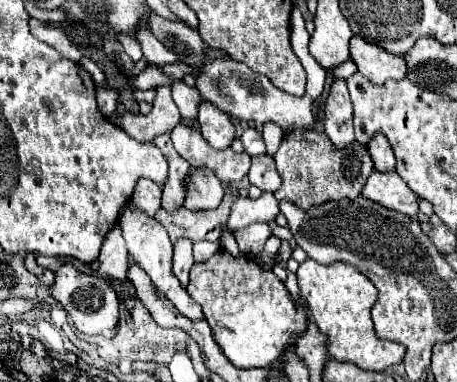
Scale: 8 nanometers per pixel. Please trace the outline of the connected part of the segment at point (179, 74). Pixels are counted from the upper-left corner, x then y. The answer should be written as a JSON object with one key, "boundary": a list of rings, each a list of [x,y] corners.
{"boundary":[[[172,63],[172,65],[162,65],[160,67],[164,73],[170,73],[172,75],[172,79],[184,79],[184,75],[186,73],[190,73],[190,75],[194,75],[196,77],[196,73],[190,69],[190,67],[186,67],[186,65],[182,65],[182,63]]]}

